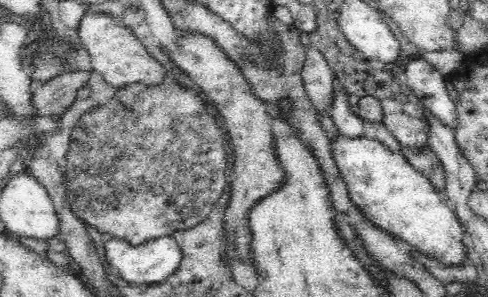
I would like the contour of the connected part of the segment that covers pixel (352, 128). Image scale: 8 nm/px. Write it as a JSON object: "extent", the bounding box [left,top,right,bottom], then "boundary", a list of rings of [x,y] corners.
{"extent":[329,80,365,140],"boundary":[[[335,80],[334,99],[329,108],[329,115],[334,121],[339,134],[353,140],[353,138],[365,138],[361,118],[351,110],[347,101],[348,93],[343,90]]]}

